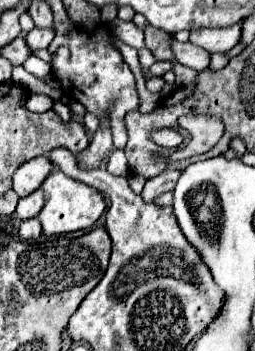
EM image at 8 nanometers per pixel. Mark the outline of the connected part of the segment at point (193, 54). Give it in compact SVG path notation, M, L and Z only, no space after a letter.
M170 40L170 46L172 46L172 52L176 56L176 60L180 64L184 64L197 72L203 71L208 67L208 60L210 60L211 54L203 48L200 48L192 43L178 42L178 40Z

